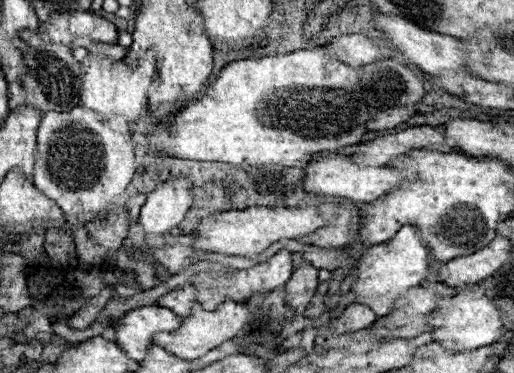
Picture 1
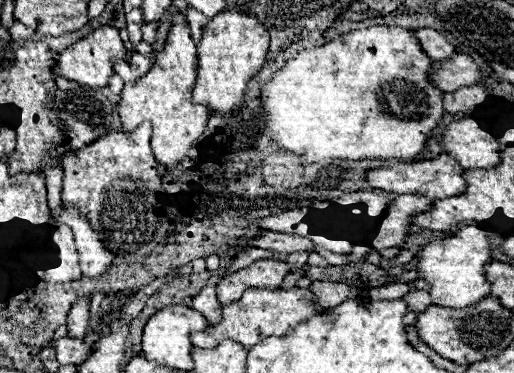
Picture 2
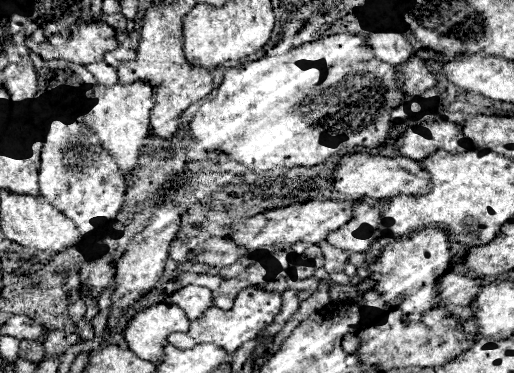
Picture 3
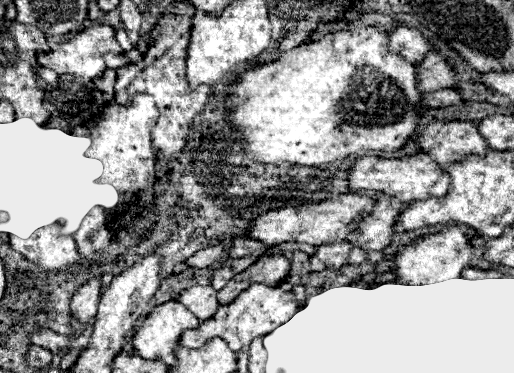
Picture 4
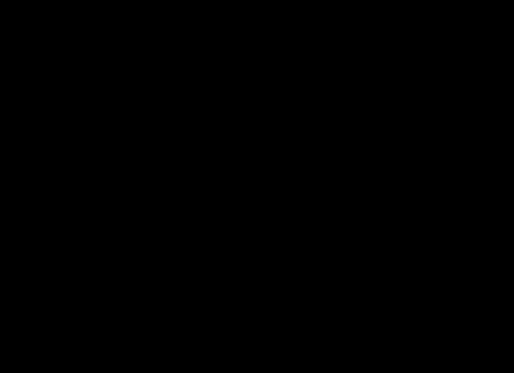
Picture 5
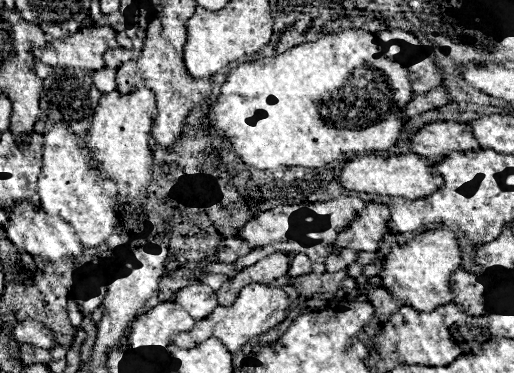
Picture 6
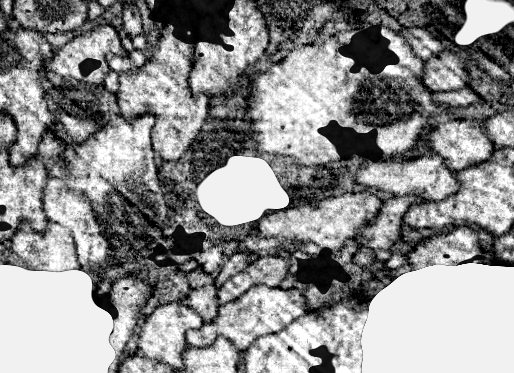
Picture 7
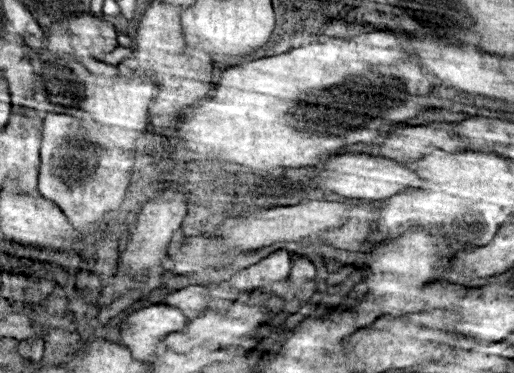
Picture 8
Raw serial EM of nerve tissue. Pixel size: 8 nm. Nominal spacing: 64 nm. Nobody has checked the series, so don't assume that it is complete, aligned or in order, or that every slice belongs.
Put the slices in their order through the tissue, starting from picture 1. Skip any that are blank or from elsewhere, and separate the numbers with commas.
1, 8, 3, 6, 4, 7, 2

